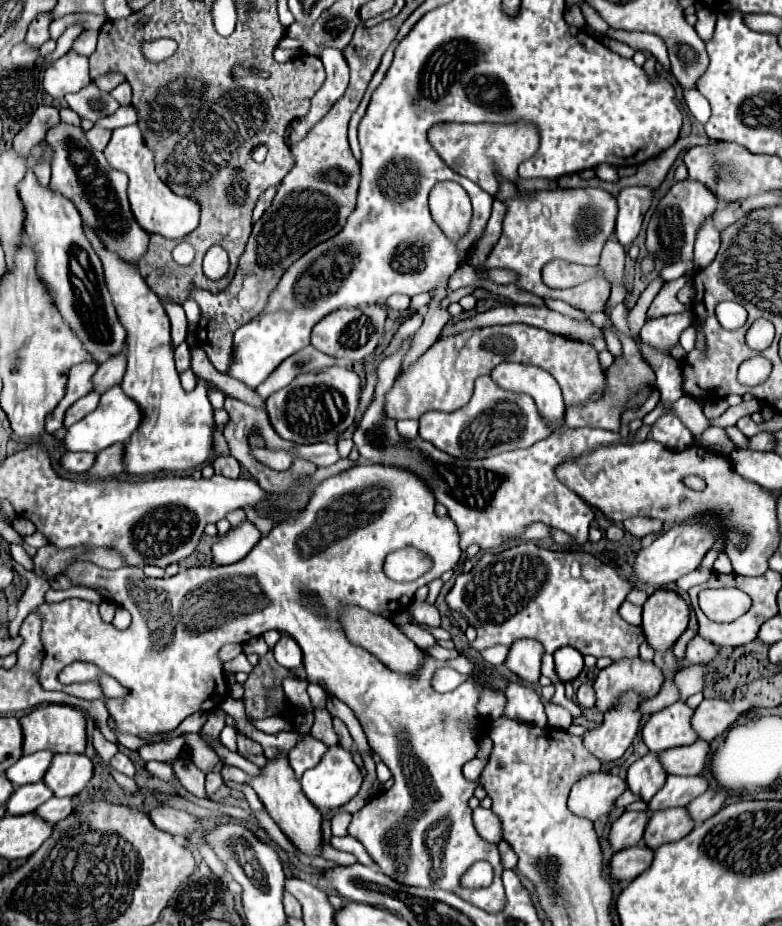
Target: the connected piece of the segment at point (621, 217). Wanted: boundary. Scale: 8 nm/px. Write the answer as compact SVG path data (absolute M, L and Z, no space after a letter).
M630 186L618 192L616 238L622 246L630 246L640 232L646 210L652 202L652 190L646 186Z

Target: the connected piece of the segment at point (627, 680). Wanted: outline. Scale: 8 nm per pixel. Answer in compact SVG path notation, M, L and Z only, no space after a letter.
M636 658L636 662L614 662L600 670L594 682L596 708L606 714L620 704L626 692L636 692L640 700L650 700L660 692L662 682L662 672L654 662L644 662L640 658Z

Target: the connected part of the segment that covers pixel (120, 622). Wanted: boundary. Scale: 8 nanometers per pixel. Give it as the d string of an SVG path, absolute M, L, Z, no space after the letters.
M117 608L115 616L112 620L112 624L116 626L116 628L123 630L129 627L131 623L131 615L124 608Z

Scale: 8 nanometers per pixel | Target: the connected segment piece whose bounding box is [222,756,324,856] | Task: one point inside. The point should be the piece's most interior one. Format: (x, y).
(280, 792)

